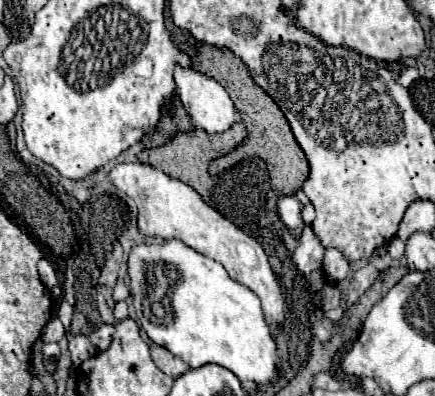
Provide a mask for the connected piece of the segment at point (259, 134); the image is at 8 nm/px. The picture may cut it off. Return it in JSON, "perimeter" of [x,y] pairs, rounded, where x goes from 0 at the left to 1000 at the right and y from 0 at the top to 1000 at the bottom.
{"perimeter":[[[453,111],[453,136],[444,141],[444,172],[448,177],[467,177],[471,192],[494,197],[531,242],[531,253],[540,258],[545,283],[559,298],[559,313],[568,318],[568,348],[559,354],[559,364],[549,364],[536,384],[526,384],[522,394],[508,394],[499,404],[490,404],[480,414],[480,439],[508,439],[513,429],[549,414],[563,399],[600,399],[605,409],[614,409],[618,424],[618,449],[623,449],[623,475],[637,495],[674,495],[683,480],[692,480],[697,460],[710,444],[710,409],[701,384],[692,379],[692,369],[683,364],[669,318],[660,308],[660,298],[651,293],[651,283],[641,278],[641,268],[628,258],[628,247],[582,207],[568,167],[554,157],[554,146],[545,146],[531,126],[522,121],[494,121],[480,111]]]}

